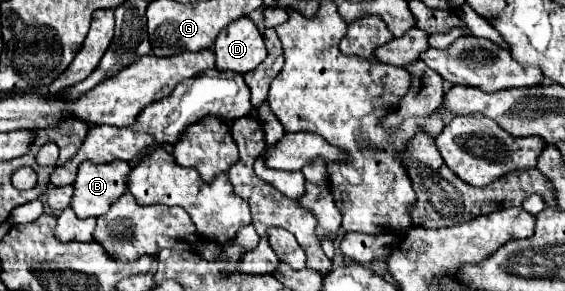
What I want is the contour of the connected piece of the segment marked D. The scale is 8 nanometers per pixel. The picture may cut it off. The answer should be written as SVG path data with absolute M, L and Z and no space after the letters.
M244 16L234 20L214 42L216 68L246 74L266 60L264 38L252 18Z

